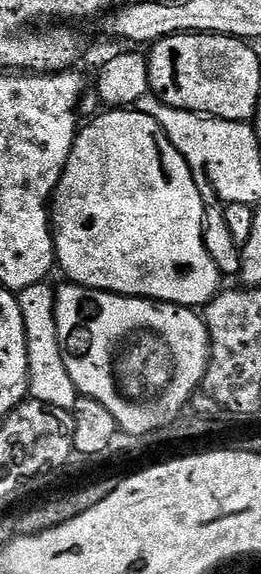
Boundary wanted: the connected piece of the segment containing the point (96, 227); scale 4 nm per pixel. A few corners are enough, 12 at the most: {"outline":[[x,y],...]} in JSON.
{"outline":[[149,114],[82,125],[49,205],[72,284],[221,291],[187,159]]}

